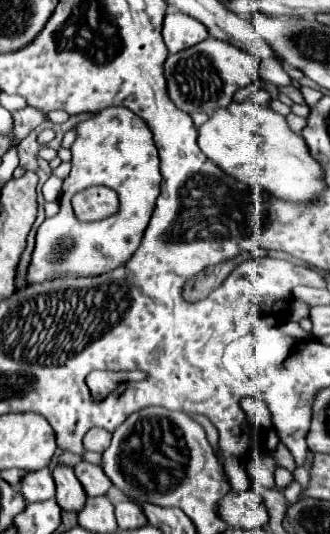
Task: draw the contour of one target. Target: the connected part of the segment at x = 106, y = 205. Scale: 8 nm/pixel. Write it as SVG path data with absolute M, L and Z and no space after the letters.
M103 186L83 190L73 198L73 210L81 222L103 220L117 210L117 194Z

